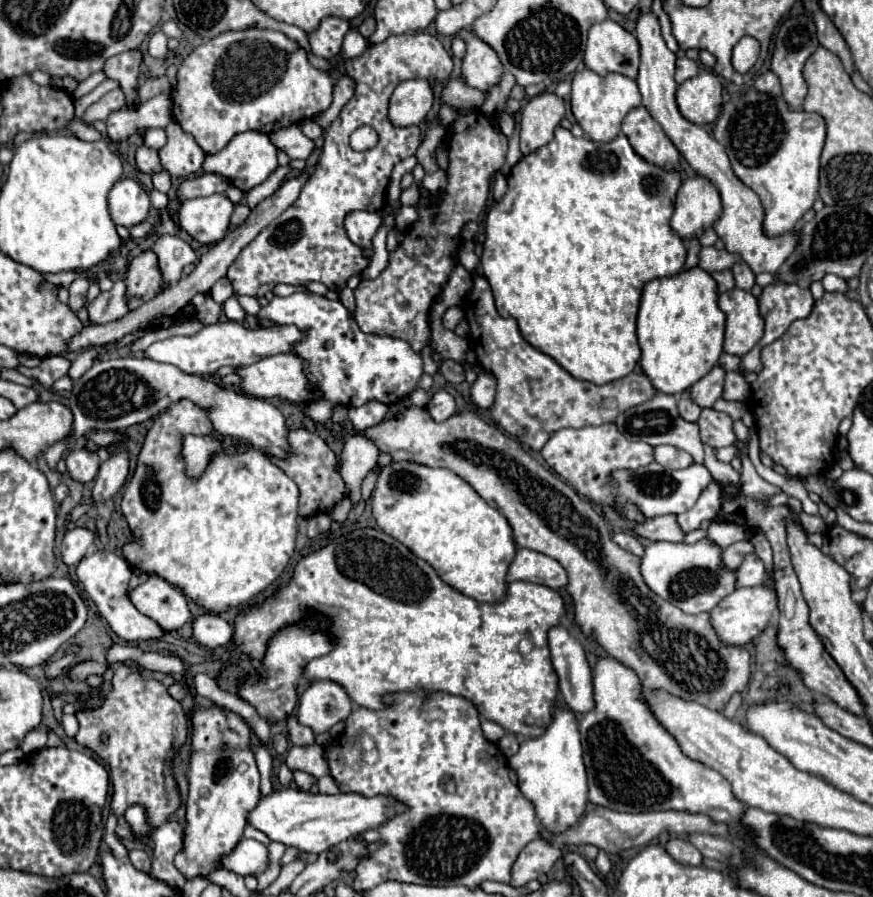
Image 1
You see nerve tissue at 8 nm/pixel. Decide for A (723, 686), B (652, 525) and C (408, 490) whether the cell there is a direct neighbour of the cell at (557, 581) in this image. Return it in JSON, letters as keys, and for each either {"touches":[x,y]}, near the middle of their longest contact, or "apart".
{"A":{"touches":[550,558]},"B":"apart","C":{"touches":[508,566]}}

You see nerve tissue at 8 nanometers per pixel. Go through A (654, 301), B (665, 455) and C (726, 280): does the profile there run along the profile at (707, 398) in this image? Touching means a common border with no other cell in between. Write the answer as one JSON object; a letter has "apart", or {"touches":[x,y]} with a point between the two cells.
{"A":{"touches":[703,376]},"B":"apart","C":"apart"}

